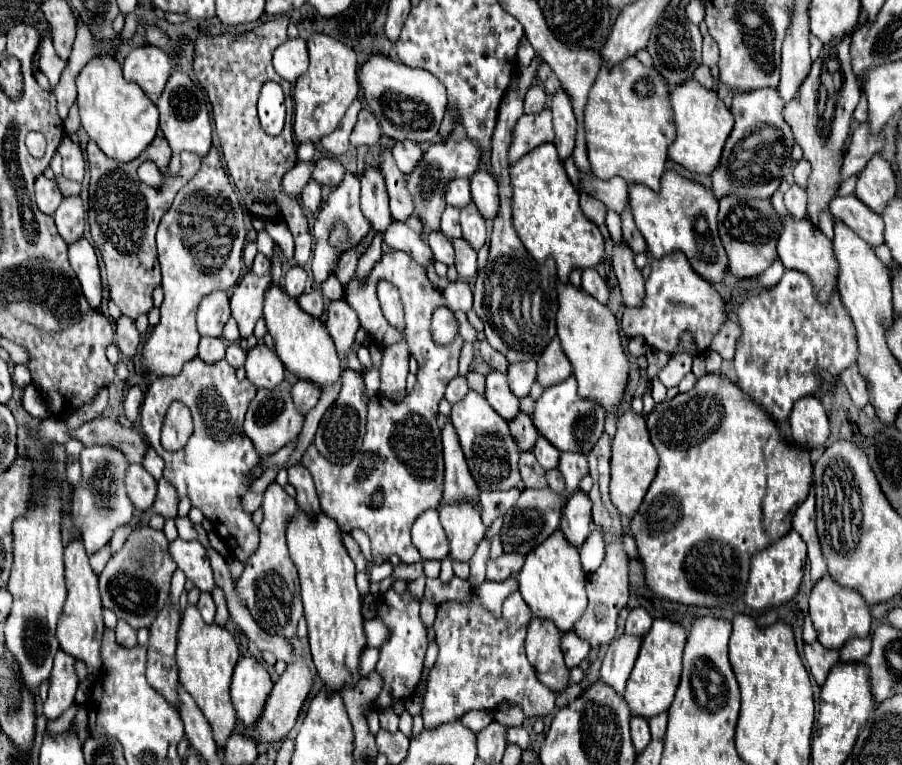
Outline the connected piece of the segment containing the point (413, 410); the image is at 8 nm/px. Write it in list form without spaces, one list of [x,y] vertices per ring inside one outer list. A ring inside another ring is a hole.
[[[398,250],[382,254],[364,280],[352,276],[352,280],[344,286],[344,300],[358,312],[362,328],[380,348],[384,348],[384,344],[396,344],[402,340],[408,344],[410,354],[418,360],[418,382],[400,404],[384,400],[382,394],[374,394],[370,398],[364,444],[350,464],[338,466],[328,462],[318,454],[314,444],[310,444],[304,452],[302,464],[314,478],[322,510],[334,516],[344,532],[360,528],[370,536],[372,560],[376,556],[384,556],[384,562],[388,562],[388,558],[396,554],[406,564],[420,562],[422,556],[410,540],[410,530],[422,512],[438,508],[442,502],[444,462],[442,438],[436,420],[438,404],[444,396],[446,384],[458,374],[462,338],[458,336],[450,346],[434,344],[430,336],[430,316],[438,306],[444,306],[446,300],[442,292],[432,286],[426,270],[416,266],[408,254]],[[378,280],[388,280],[400,292],[404,306],[402,330],[392,326],[382,314],[380,302],[376,298]]]

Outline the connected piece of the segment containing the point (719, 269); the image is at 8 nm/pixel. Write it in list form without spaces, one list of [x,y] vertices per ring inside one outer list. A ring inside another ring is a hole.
[[[664,172],[660,192],[650,190],[648,186],[634,184],[628,190],[628,206],[634,214],[636,226],[646,238],[648,252],[654,260],[670,254],[684,252],[692,268],[706,280],[722,282],[726,272],[726,254],[718,238],[718,198],[704,188],[702,184],[680,176],[678,172]]]

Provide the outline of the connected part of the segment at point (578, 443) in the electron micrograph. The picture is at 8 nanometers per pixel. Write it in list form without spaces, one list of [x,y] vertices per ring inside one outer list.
[[[568,376],[564,382],[546,388],[544,394],[536,400],[536,408],[532,414],[534,426],[538,428],[540,434],[544,434],[544,438],[548,438],[548,442],[552,442],[562,452],[582,452],[582,454],[588,454],[602,436],[604,418],[606,410],[602,406],[598,406],[590,398],[578,396],[574,376]]]

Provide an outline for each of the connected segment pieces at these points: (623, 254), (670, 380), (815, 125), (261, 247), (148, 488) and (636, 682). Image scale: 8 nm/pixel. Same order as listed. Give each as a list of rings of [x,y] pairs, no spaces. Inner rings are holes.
[[[622,244],[622,248],[614,248],[612,264],[614,264],[618,284],[622,290],[624,306],[626,308],[642,308],[642,304],[644,304],[644,278],[642,278],[642,272],[636,270],[632,258],[634,258],[632,250],[626,244]]]
[[[674,354],[670,362],[660,370],[658,378],[664,386],[678,386],[680,380],[690,372],[692,358],[688,354]]]
[[[844,34],[840,40],[828,42],[818,58],[812,62],[812,70],[800,88],[800,96],[792,106],[784,108],[784,118],[794,130],[794,138],[804,150],[804,158],[812,164],[808,180],[808,218],[812,224],[818,220],[818,212],[826,210],[840,186],[838,172],[850,132],[852,112],[860,102],[860,82],[852,72],[852,34]]]
[[[265,231],[258,232],[256,244],[258,251],[263,252],[263,254],[270,260],[272,265],[274,256],[273,253],[274,242],[270,238],[270,236],[266,234]]]
[[[130,464],[126,468],[124,488],[126,488],[128,498],[134,502],[136,510],[144,512],[152,506],[154,496],[156,496],[156,482],[140,464]]]
[[[666,618],[654,620],[650,632],[642,636],[640,654],[624,690],[624,700],[628,702],[634,716],[654,718],[662,714],[664,710],[668,710],[668,706],[672,704],[676,686],[680,682],[684,644],[686,644],[686,630],[680,624],[670,622]]]

